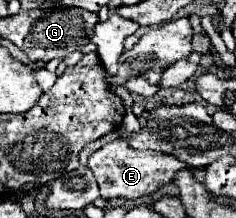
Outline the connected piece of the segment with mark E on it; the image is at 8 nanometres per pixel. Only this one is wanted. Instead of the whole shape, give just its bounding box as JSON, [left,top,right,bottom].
[89,138,189,200]

